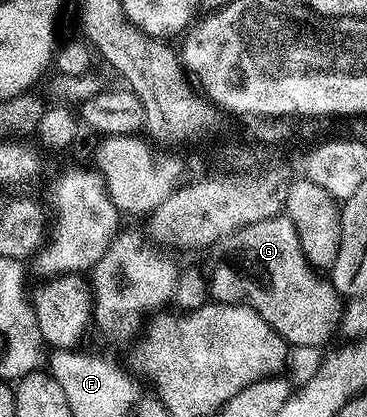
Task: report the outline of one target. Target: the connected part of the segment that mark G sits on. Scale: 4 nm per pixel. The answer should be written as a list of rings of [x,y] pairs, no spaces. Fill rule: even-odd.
[[[281,212],[275,218],[260,220],[257,224],[249,224],[237,232],[233,232],[227,238],[222,238],[214,247],[213,253],[215,253],[215,259],[211,262],[211,272],[209,270],[209,294],[214,301],[253,308],[283,337],[288,347],[291,348],[295,348],[295,346],[323,346],[334,336],[335,330],[337,334],[343,321],[344,299],[335,291],[335,285],[312,266],[310,260],[305,256],[305,252],[301,252],[301,240],[297,240],[297,228],[293,228],[293,220],[289,220],[286,213]]]

